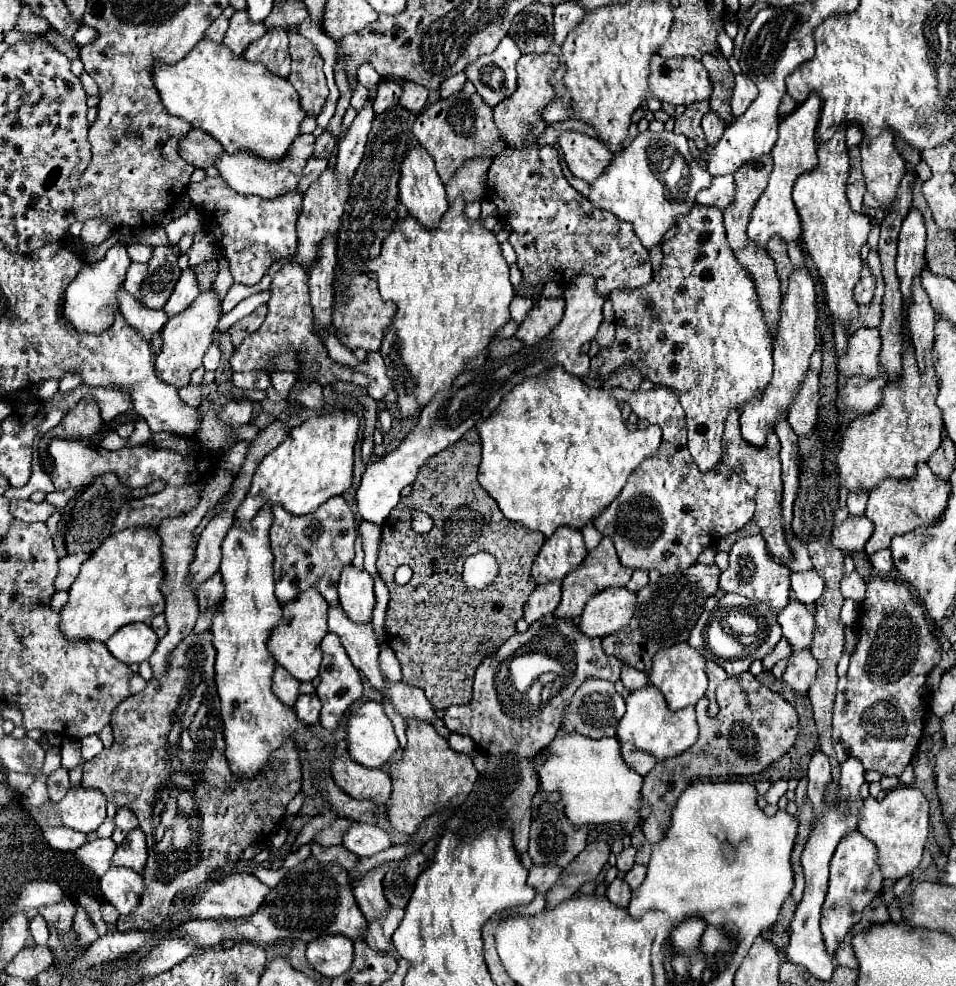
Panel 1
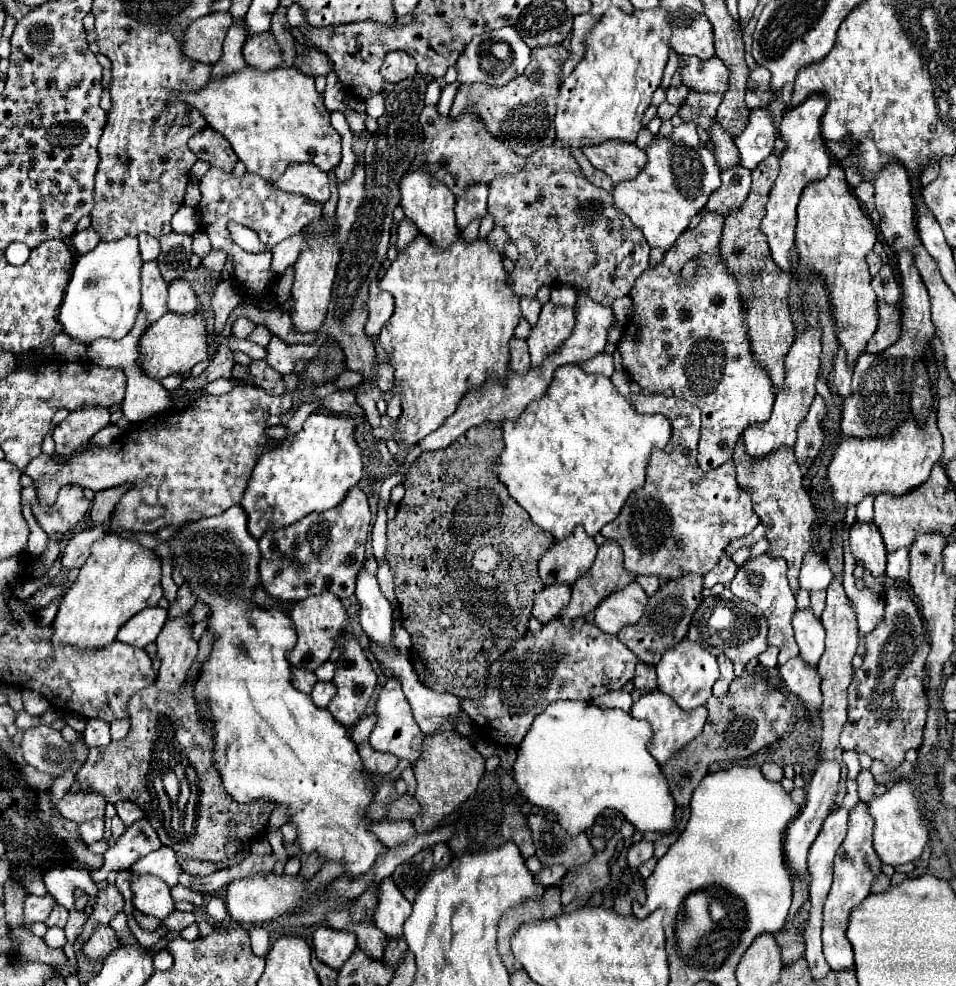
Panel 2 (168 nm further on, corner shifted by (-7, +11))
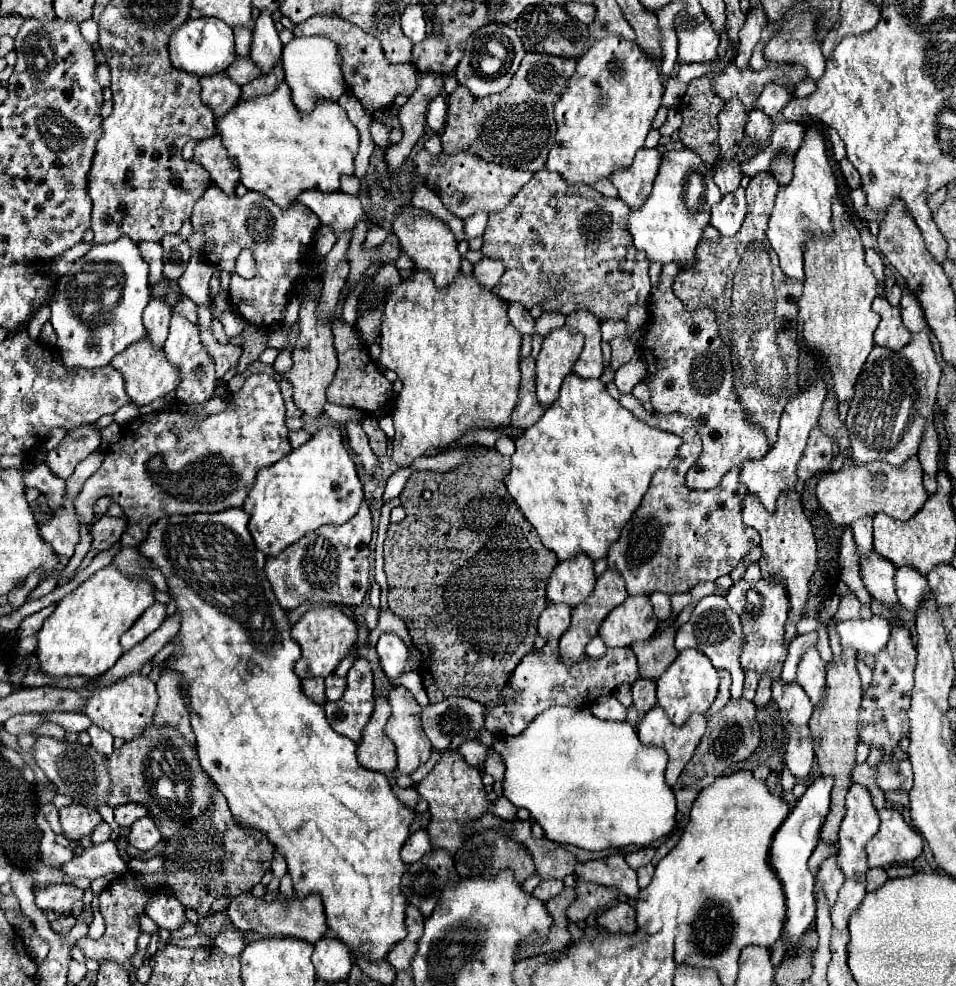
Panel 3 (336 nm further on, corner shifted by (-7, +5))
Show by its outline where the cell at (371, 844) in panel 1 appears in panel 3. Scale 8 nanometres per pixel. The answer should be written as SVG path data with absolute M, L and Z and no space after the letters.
M418 830L418 832L414 832L414 834L406 840L406 844L404 844L404 848L402 848L402 860L404 860L406 864L412 864L412 862L420 860L428 850L432 850L432 846L430 846L430 836L428 836L426 830Z

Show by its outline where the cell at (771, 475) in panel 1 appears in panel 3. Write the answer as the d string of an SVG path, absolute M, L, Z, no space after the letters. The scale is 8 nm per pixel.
M788 492L782 494L776 502L776 512L770 514L764 510L764 506L760 506L760 500L752 494L748 494L744 498L744 524L752 526L758 530L760 534L760 548L762 548L762 558L760 558L760 568L762 568L762 576L768 580L776 580L780 582L786 592L788 592L788 600L790 600L790 612L788 612L788 622L786 622L786 644L790 644L798 632L796 632L796 624L798 620L804 616L806 610L806 600L808 600L808 584L810 578L816 572L816 540L814 540L814 530L812 524L808 522L802 504L800 504L800 496L796 492Z

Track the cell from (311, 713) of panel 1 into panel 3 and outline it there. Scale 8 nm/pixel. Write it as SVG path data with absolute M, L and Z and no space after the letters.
M328 676L326 678L326 700L332 700L336 702L346 690L346 678L340 678L340 676Z

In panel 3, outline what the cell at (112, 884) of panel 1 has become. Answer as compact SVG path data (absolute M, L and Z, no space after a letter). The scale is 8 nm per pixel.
M156 894L146 906L146 914L166 930L178 930L186 922L186 906L172 894Z

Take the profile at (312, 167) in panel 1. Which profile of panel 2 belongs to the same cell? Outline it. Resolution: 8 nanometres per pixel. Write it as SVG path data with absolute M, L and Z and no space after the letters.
M244 66L240 72L212 78L196 92L176 92L176 96L200 110L202 116L206 116L208 126L212 126L232 144L234 154L244 162L246 170L262 176L264 180L276 180L280 172L284 172L284 168L292 162L312 162L320 170L328 172L330 168L338 166L342 158L340 134L330 126L330 112L326 110L322 96L316 92L314 80L294 68L274 68L260 72L252 66Z

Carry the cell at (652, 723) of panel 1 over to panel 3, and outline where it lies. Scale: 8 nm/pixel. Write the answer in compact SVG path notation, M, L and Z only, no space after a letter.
M654 706L650 712L644 714L644 718L638 724L638 738L642 744L646 746L658 746L664 748L668 752L668 768L666 768L666 784L674 786L682 768L688 764L688 760L692 758L702 734L706 730L706 716L702 714L692 714L690 720L684 726L672 726L670 718L666 716L664 710L660 710L660 706Z

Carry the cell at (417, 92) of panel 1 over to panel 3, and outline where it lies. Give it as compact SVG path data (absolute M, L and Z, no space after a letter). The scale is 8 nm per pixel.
M438 96L434 102L430 102L428 108L428 128L440 132L444 126L444 118L446 118L446 98Z

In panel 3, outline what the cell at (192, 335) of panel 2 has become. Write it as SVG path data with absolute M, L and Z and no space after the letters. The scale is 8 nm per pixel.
M148 338L136 342L134 346L128 346L128 350L124 350L124 354L116 354L116 358L112 360L112 366L116 370L120 370L120 374L124 376L126 394L130 396L132 404L136 404L136 406L148 406L154 400L164 398L172 390L176 390L176 386L180 384L178 370L164 358L164 350L154 350L150 346Z

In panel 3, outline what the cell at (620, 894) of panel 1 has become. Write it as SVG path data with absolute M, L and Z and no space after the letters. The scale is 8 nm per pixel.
M619 902L616 906L606 910L600 918L598 924L604 926L608 932L618 932L618 934L632 934L636 932L636 910L629 903Z

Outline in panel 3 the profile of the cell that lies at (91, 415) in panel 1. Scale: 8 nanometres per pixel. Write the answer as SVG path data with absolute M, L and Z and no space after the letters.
M92 424L80 426L76 430L70 430L66 438L48 452L46 464L48 468L60 476L60 478L70 478L76 464L84 460L88 454L92 454L100 446L100 430L94 428Z

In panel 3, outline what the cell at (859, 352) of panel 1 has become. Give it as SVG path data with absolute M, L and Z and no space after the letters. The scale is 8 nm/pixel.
M878 296L872 304L874 312L878 312L882 316L876 334L874 334L874 342L878 346L890 348L890 350L900 350L904 344L910 342L910 330L904 326L902 316L900 316L900 308L892 306L884 296Z

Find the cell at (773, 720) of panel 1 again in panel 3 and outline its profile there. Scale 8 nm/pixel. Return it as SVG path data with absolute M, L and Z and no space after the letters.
M744 698L730 700L718 714L710 716L702 742L698 744L692 760L686 764L676 786L672 788L678 802L678 812L682 814L690 812L698 792L710 786L718 776L724 776L732 764L746 760L756 750L758 744L760 744L760 726L756 722L756 706L750 700Z

